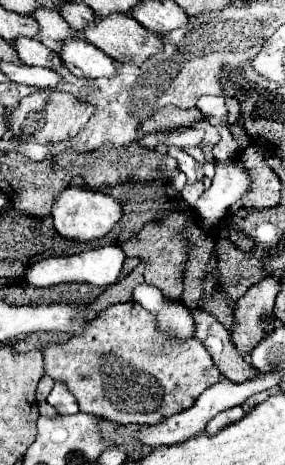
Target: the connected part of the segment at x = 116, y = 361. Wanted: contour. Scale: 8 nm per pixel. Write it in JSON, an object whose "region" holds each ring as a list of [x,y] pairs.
{"region":[[[118,303],[98,313],[98,317],[84,329],[80,337],[70,337],[66,343],[48,345],[42,349],[46,375],[54,381],[64,381],[70,393],[78,399],[80,411],[92,413],[96,417],[104,417],[116,423],[142,423],[150,425],[160,421],[162,417],[170,417],[194,405],[200,393],[212,387],[220,379],[220,371],[216,369],[212,357],[194,337],[190,341],[174,341],[160,333],[156,317],[142,309],[142,305]]]}

